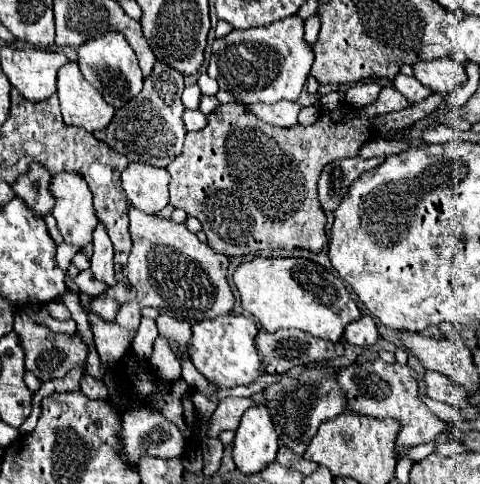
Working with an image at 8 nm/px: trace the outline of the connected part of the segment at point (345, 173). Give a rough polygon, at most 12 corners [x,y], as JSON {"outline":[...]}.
{"outline":[[382,157],[326,165],[318,179],[322,211],[334,213],[352,181]]}

